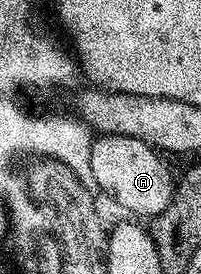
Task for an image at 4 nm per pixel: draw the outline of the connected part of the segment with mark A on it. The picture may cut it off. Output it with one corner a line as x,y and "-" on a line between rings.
104,134
96,137
92,141
89,151
89,174
95,177
95,182
111,198
116,198
125,209
128,215
139,216
135,214
144,214
147,220
161,213
163,209
170,204
171,199
175,197
176,183
171,182
171,170
162,162
160,151
150,146
147,142
142,142
136,138
130,138
124,134

